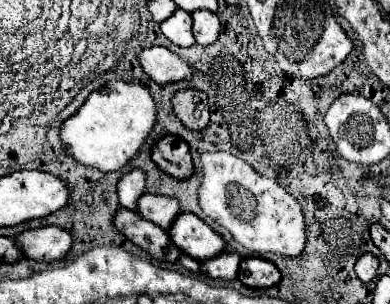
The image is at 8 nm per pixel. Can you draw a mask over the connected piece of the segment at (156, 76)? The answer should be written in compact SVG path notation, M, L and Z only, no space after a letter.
M167 47L143 49L137 55L137 59L139 59L143 73L149 79L153 79L155 83L161 83L161 85L187 79L193 73L189 69L189 65L183 59L179 59L179 55L171 53Z

